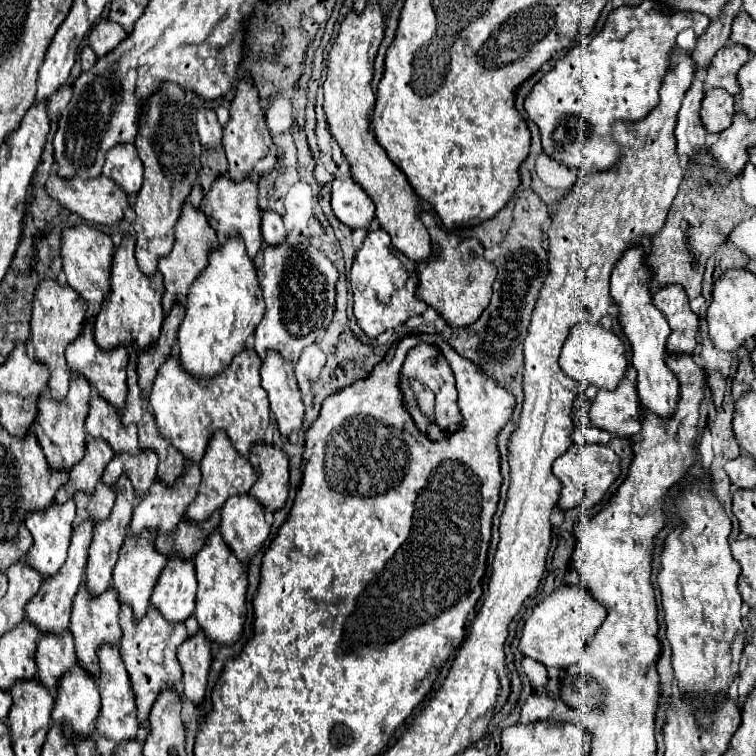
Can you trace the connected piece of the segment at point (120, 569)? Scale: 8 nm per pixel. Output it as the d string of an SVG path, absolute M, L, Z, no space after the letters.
M129 531L127 539L121 547L121 553L119 553L119 561L113 569L113 587L119 591L119 601L131 605L135 619L141 619L147 613L153 587L155 587L165 563L167 563L167 557L157 551L155 537L151 535L151 531L141 531L139 535L133 535Z

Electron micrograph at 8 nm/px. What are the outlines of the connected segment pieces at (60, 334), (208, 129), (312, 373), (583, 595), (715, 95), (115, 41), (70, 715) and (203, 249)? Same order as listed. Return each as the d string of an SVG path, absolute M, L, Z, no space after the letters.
M45 279L35 291L33 313L31 313L31 341L35 347L37 359L45 363L51 371L49 395L53 395L55 399L63 399L67 395L71 371L65 361L65 347L69 341L79 337L85 317L87 317L85 311L87 311L87 305L81 301L77 291L71 289L69 285L61 285L55 279Z
M199 107L197 109L197 133L201 137L201 143L205 147L215 147L215 145L221 145L221 125L215 117L215 111L209 109L209 107Z
M309 345L303 349L299 361L295 363L295 375L301 387L309 387L313 381L317 381L321 369L325 367L325 353L317 345Z
M565 585L553 591L549 597L539 601L525 621L519 651L545 667L561 667L567 669L577 663L585 651L585 645L595 635L597 627L603 623L607 611L601 603L597 603L587 589L581 585Z
M707 89L701 101L701 123L709 133L721 133L735 115L735 99L727 91Z
M101 19L89 35L89 45L95 51L97 57L107 55L109 51L113 51L113 47L117 47L123 39L127 37L127 33L123 31L121 25L109 21L109 19Z
M77 663L61 679L57 687L53 723L61 723L69 733L79 737L89 737L97 723L101 709L99 687L85 669Z
M183 203L181 217L175 223L175 243L173 243L173 249L171 249L171 253L167 257L159 259L159 271L165 277L165 295L163 295L163 311L165 313L171 311L175 299L185 303L189 285L199 277L199 271L205 269L209 251L215 249L217 245L219 245L217 233L209 225L205 213L201 209L197 209L197 207L193 207L191 203Z

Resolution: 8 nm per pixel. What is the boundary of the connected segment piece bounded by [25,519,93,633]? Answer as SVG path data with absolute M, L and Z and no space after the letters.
M85 519L81 525L77 525L73 529L69 555L67 555L67 561L63 563L63 567L53 577L45 577L37 595L27 603L27 607L25 607L27 621L37 625L41 631L57 631L57 633L67 631L69 615L71 615L71 603L73 603L73 597L77 595L79 585L83 583L85 565L87 565L87 551L89 551L91 539L93 539L93 521Z

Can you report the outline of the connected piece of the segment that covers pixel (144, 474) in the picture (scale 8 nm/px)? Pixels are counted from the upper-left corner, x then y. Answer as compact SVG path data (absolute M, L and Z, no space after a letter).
M141 449L137 455L115 453L115 459L111 459L107 463L103 479L105 479L105 483L115 485L121 473L129 475L137 495L141 497L157 477L157 455L155 455L155 451L149 451L149 449L143 451Z

